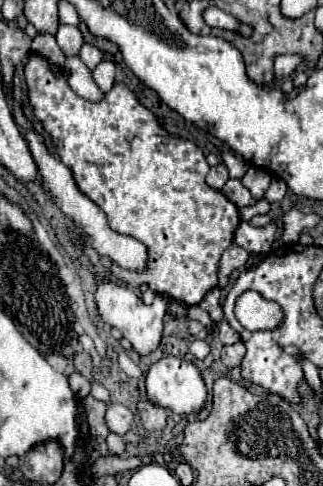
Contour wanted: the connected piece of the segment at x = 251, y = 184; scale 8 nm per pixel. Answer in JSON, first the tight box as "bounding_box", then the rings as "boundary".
{"bounding_box":[241,166,271,200],"boundary":[[[249,166],[247,174],[241,178],[241,182],[243,182],[243,186],[251,192],[251,196],[253,196],[255,200],[261,200],[261,198],[265,196],[265,192],[267,192],[269,184],[271,184],[271,176],[269,176],[265,170],[261,170],[261,168]]]}

